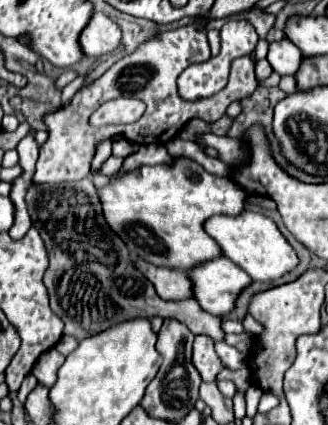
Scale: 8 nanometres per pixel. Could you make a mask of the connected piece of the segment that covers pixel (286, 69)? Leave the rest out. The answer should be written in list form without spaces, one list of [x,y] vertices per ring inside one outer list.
[[[282,39],[282,41],[270,43],[266,59],[268,59],[268,63],[272,65],[272,69],[278,75],[294,75],[298,71],[298,67],[300,67],[302,53],[292,41]]]

